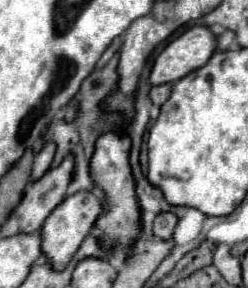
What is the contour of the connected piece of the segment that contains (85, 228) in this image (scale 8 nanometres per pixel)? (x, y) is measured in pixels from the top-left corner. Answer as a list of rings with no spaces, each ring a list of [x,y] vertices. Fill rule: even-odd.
[[[78,191],[70,197],[66,197],[44,221],[42,227],[42,251],[48,257],[48,261],[54,265],[54,269],[64,269],[72,255],[78,251],[84,237],[94,227],[96,219],[102,215],[102,203],[92,191]]]

